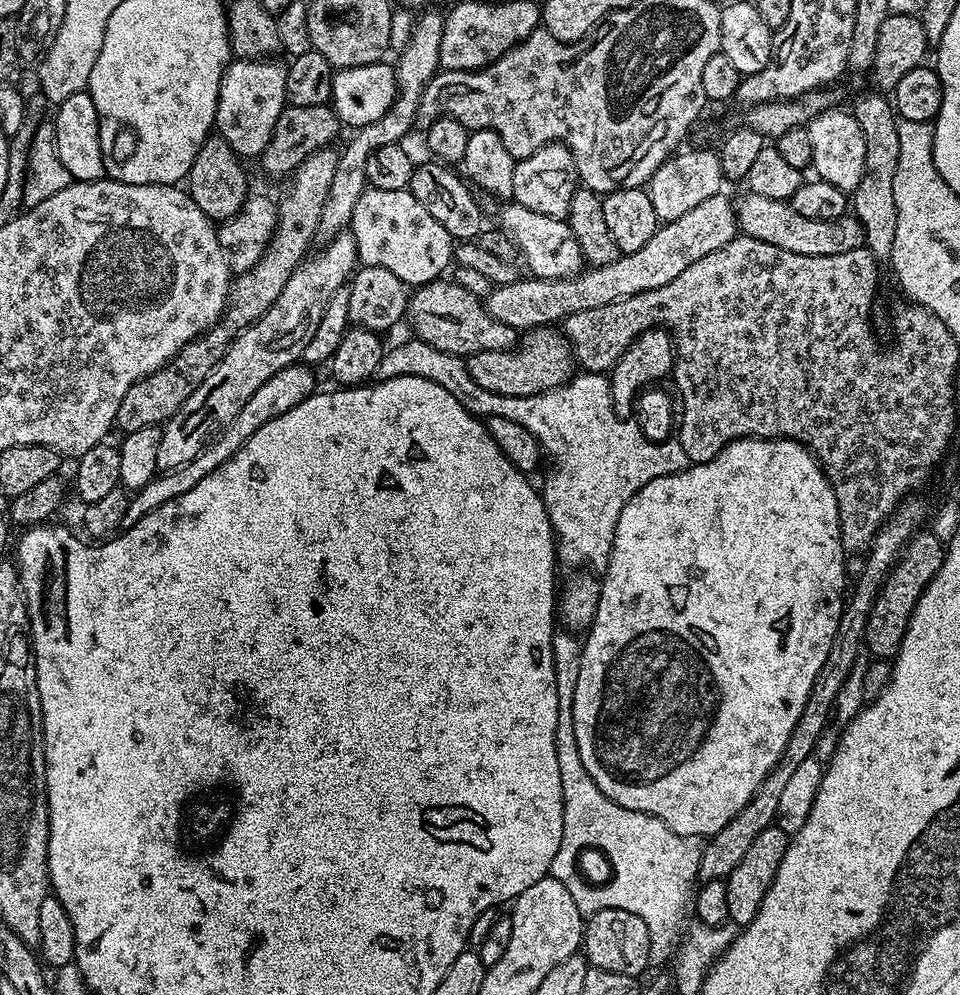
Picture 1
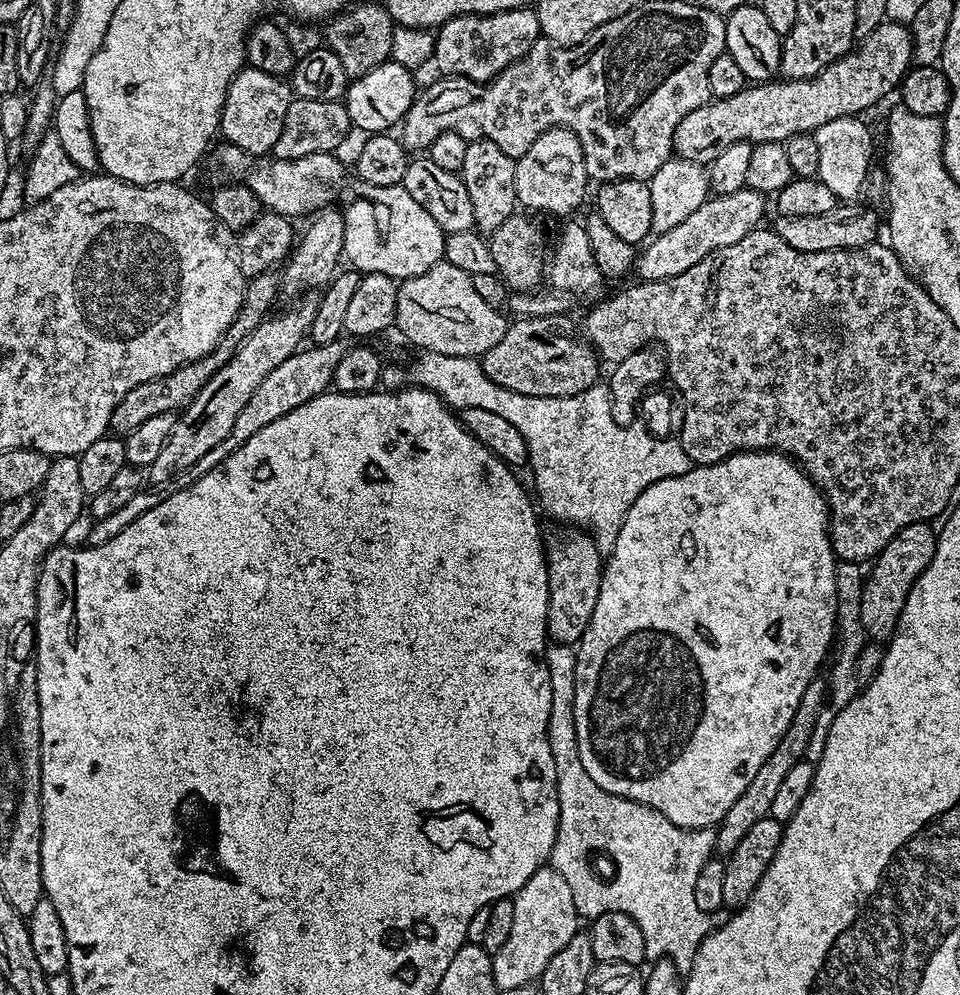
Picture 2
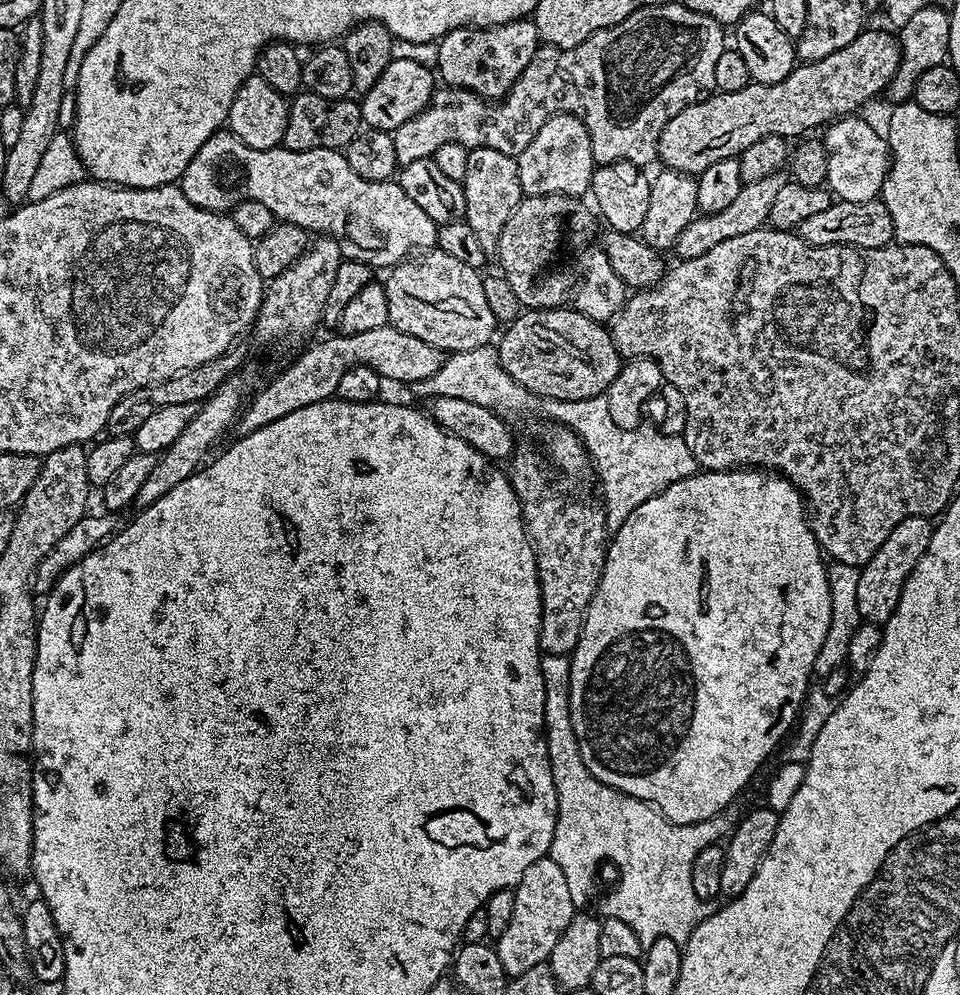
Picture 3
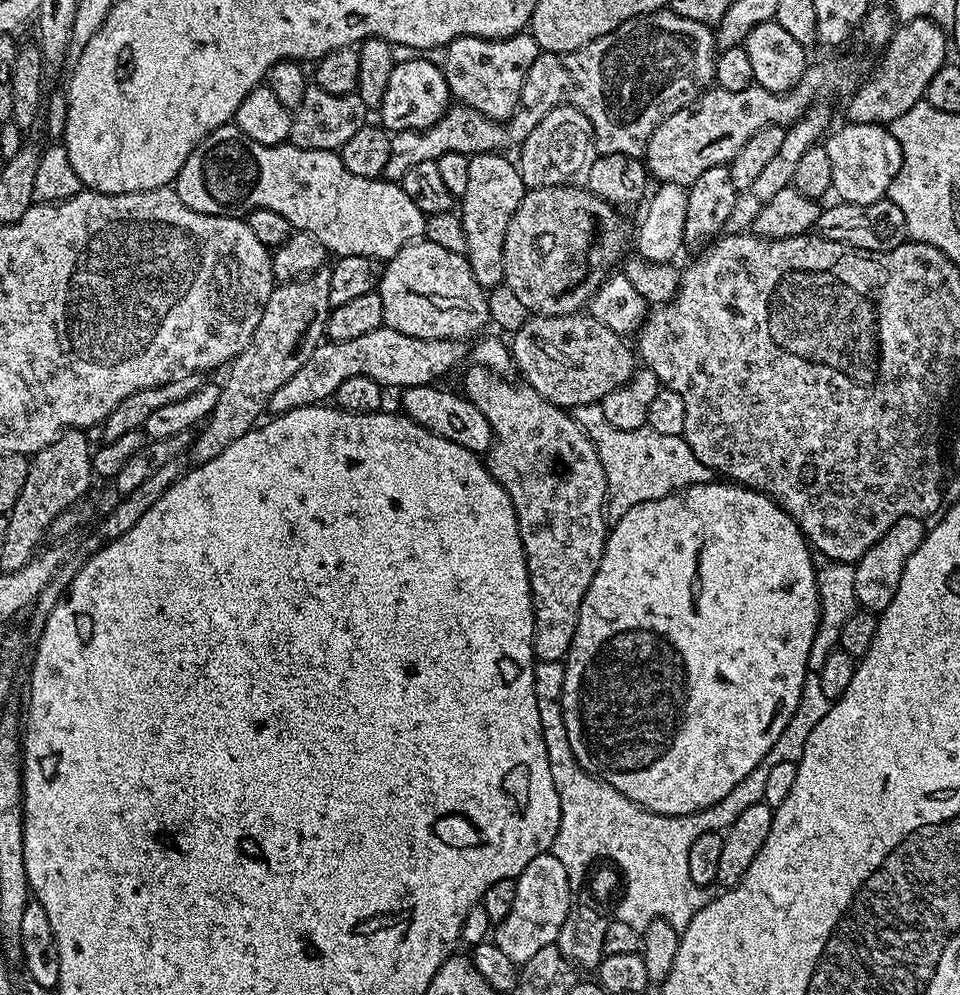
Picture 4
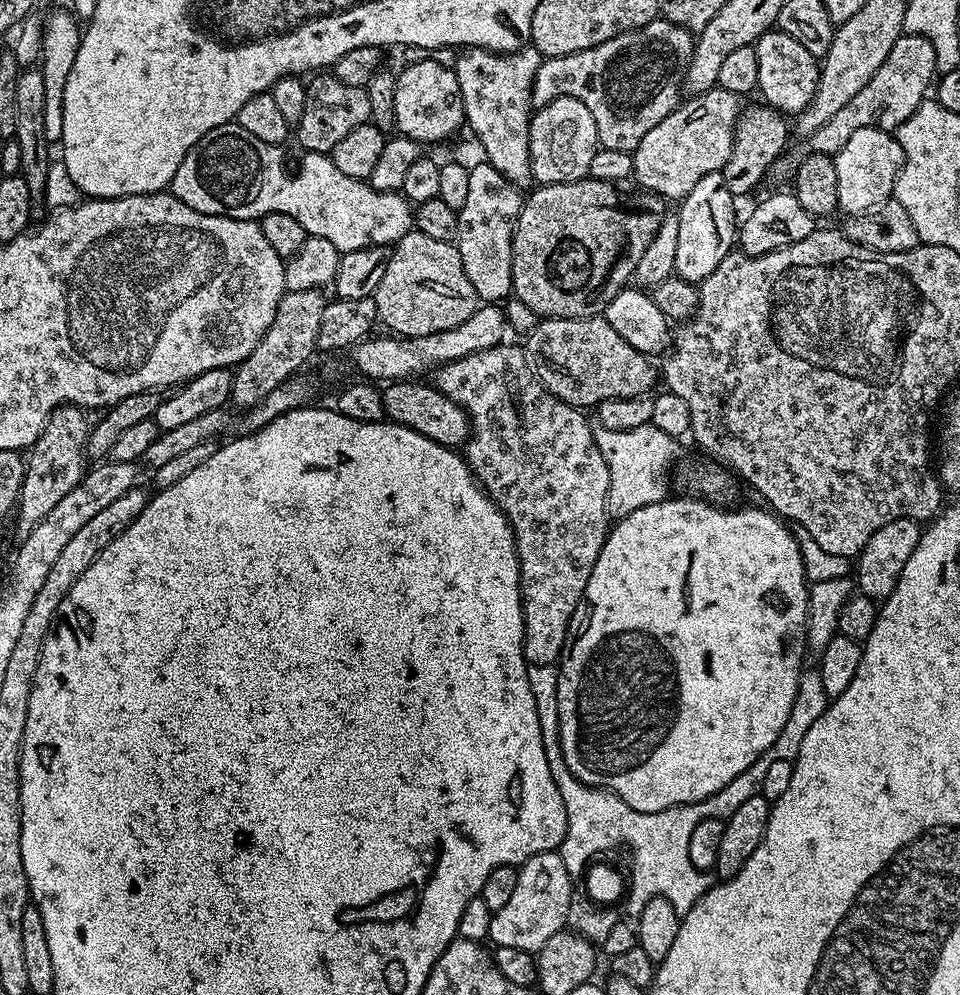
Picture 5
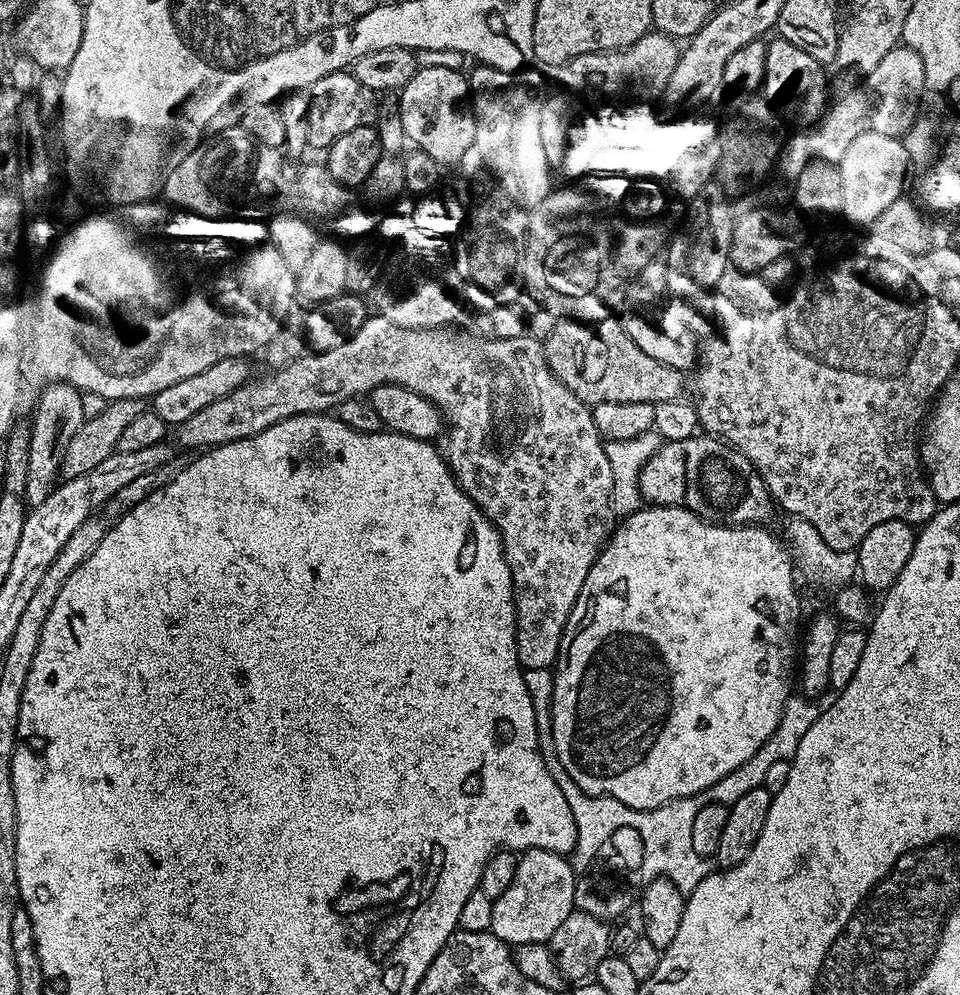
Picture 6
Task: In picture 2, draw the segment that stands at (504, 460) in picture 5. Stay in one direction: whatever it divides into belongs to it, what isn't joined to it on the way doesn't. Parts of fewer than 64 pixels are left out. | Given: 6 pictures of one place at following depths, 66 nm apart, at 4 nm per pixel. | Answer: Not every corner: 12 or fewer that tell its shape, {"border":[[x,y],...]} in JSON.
{"border":[[580,530],[546,540],[548,638],[577,645],[605,561]]}

